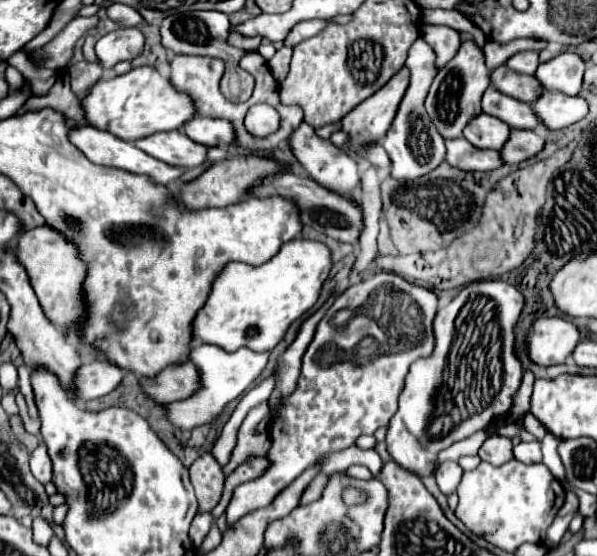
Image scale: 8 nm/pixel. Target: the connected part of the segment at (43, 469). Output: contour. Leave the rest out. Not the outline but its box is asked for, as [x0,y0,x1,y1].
[30,444,52,484]

